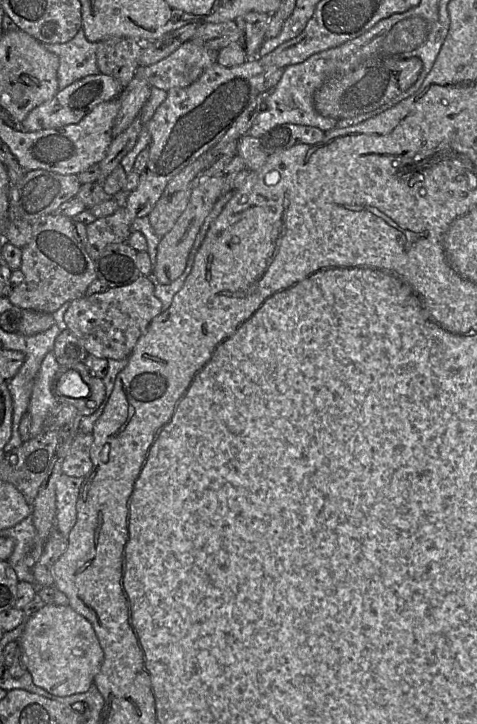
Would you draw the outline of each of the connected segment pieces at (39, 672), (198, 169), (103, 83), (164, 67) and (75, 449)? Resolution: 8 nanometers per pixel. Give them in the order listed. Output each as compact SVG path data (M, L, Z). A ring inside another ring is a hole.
M50 603L34 610L27 616L24 631L17 642L25 654L25 665L34 684L55 696L70 696L88 691L94 684L94 677L99 673L104 661L104 652L93 626L70 605Z
M230 143L219 155L215 155L213 151L205 152L168 182L162 196L148 216L150 223L158 236L164 236L173 228L178 218L186 209L193 190L202 180L218 174L223 174L225 166L237 154L237 145L238 143Z
M102 73L86 76L59 90L50 101L31 110L26 118L20 122L23 132L34 132L77 124L98 104L117 98L122 89L120 83L112 76Z
M188 40L167 57L145 67L145 78L151 86L167 92L172 88L187 87L217 59L218 51Z
M78 433L70 451L62 464L62 473L70 477L84 478L92 469L90 450L93 444L92 433Z

